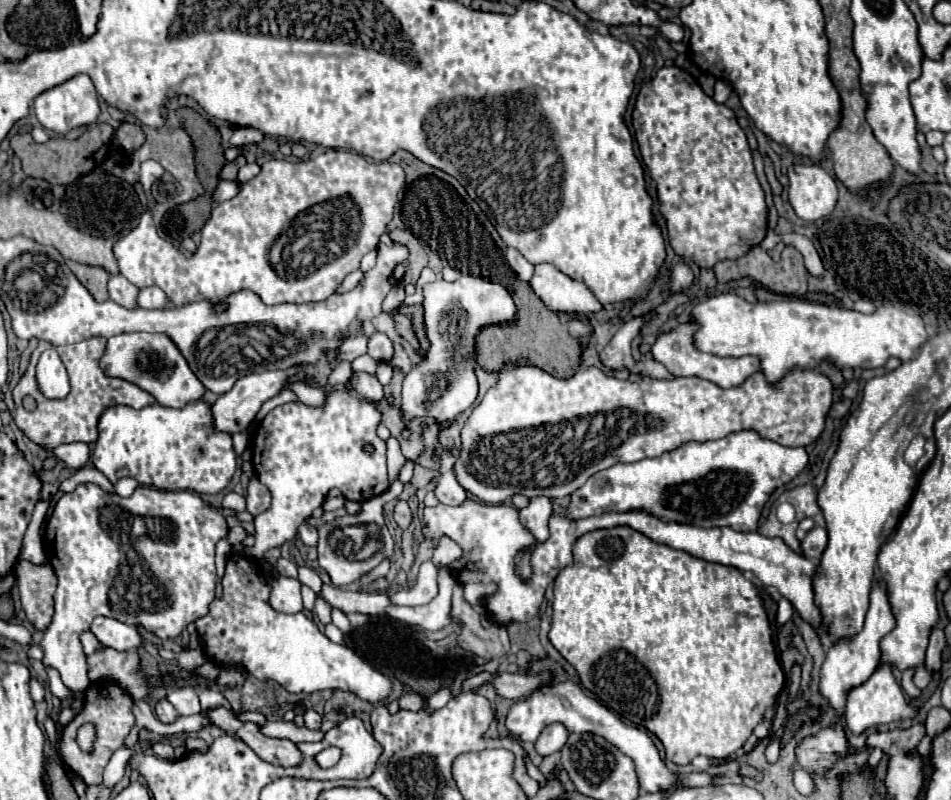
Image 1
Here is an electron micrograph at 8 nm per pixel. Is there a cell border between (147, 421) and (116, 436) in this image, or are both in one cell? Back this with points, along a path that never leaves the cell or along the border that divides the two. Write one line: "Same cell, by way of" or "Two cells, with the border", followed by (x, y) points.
Same cell, by way of (128, 427)

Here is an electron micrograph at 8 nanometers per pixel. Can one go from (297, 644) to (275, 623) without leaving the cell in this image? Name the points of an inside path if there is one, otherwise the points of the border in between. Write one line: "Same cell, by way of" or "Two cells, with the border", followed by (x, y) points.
Same cell, by way of (284, 634)

